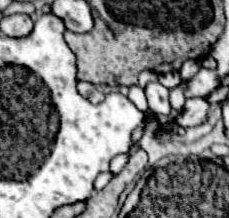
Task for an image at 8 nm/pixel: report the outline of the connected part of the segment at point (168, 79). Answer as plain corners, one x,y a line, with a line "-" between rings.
167,72
167,74
161,74
161,76
159,76
159,82
161,82
165,88
169,88
169,90
177,88
179,84
183,84
183,90
187,88
187,80
183,80
183,78
179,76
179,72

